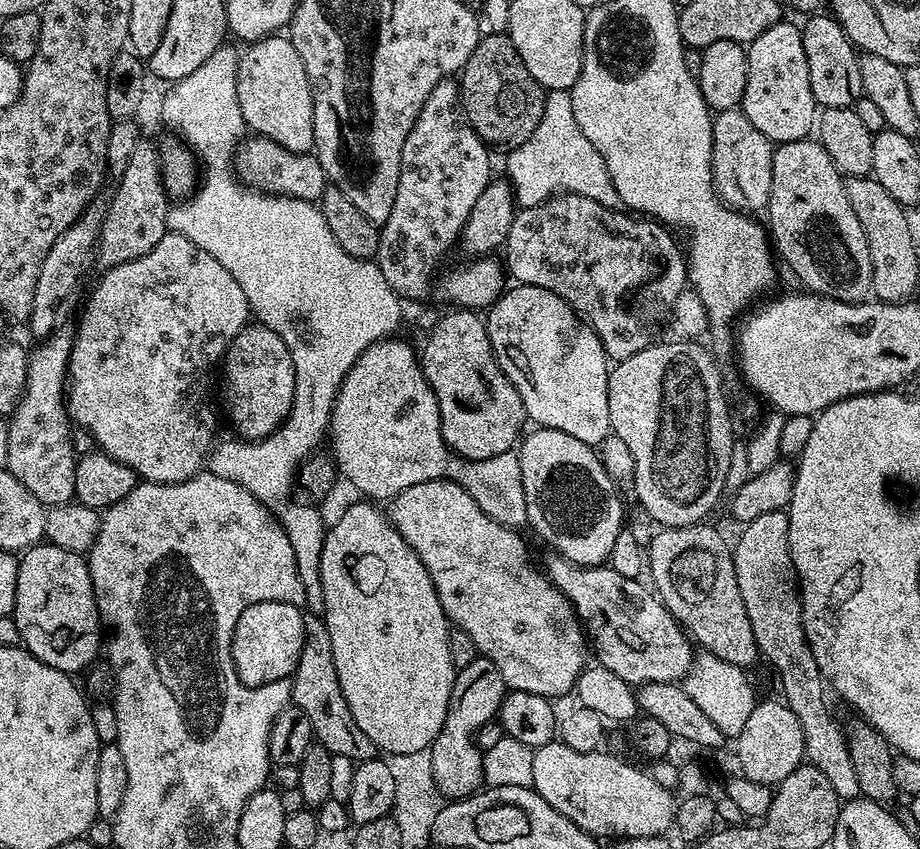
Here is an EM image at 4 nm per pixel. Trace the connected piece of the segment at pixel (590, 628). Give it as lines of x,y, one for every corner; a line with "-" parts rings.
555,554
549,555
549,557
548,566
545,566
544,568
545,575
549,580
551,580
555,587
559,589
559,591
563,593
565,597
567,597
569,604
571,604
573,607
573,611
575,612
577,619
580,620
581,625
585,628
591,647
592,644
594,646
597,656
595,659
599,665
602,665
606,669
610,670
612,673
616,674
618,678
631,686
649,684
650,682
670,681
672,683
677,683
678,681
684,679
691,672
696,660
696,653
694,654
692,650
692,648
694,649
694,646
689,638
689,635
685,632
684,628
682,628
679,622
673,618
671,613
665,609
662,601
647,585
645,585
646,587
642,586
639,579
622,576
622,574
618,573
618,571
610,566
587,566
575,564
574,562
570,562
564,556
557,556

